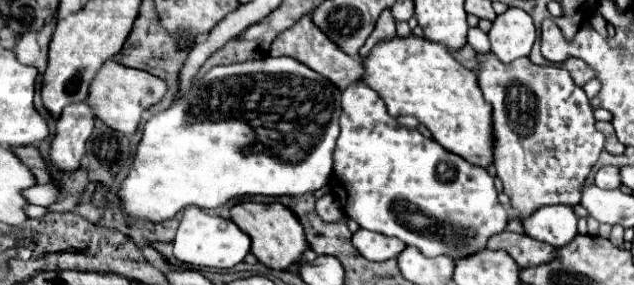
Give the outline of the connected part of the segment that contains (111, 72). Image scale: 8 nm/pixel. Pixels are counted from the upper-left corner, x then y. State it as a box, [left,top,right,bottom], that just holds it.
[88,61,166,135]

